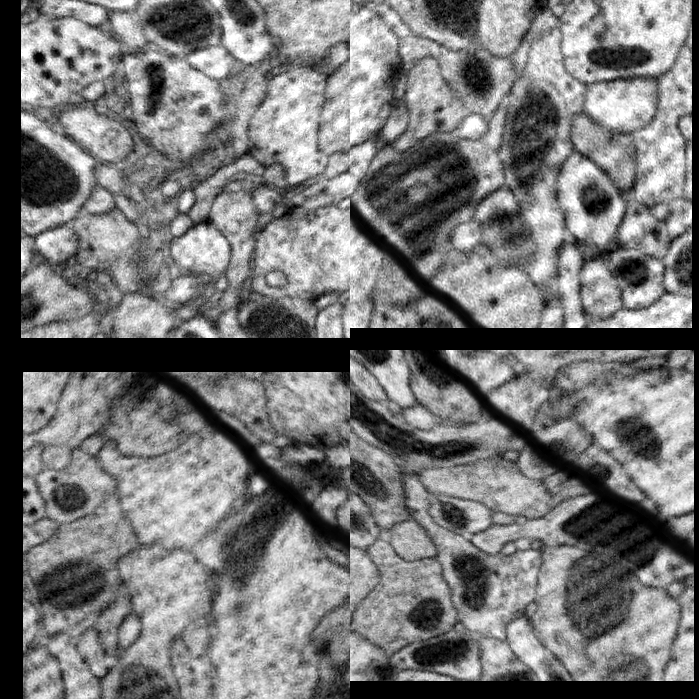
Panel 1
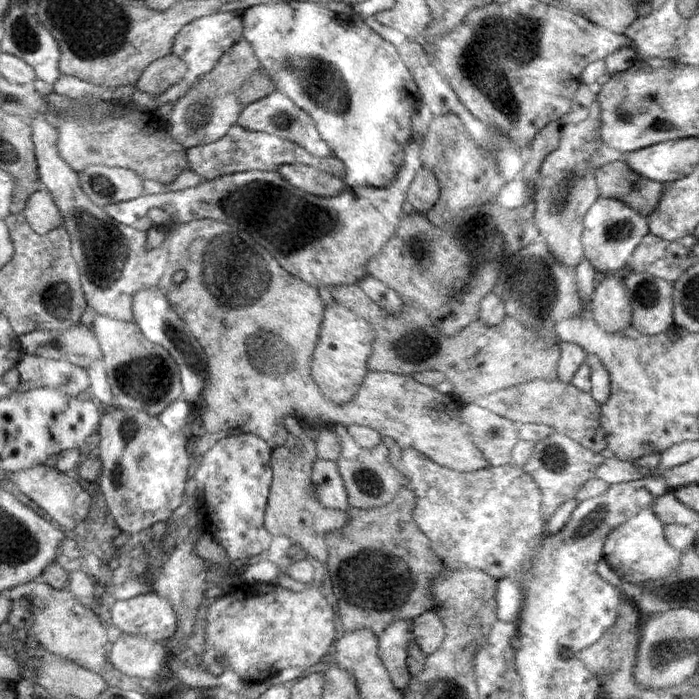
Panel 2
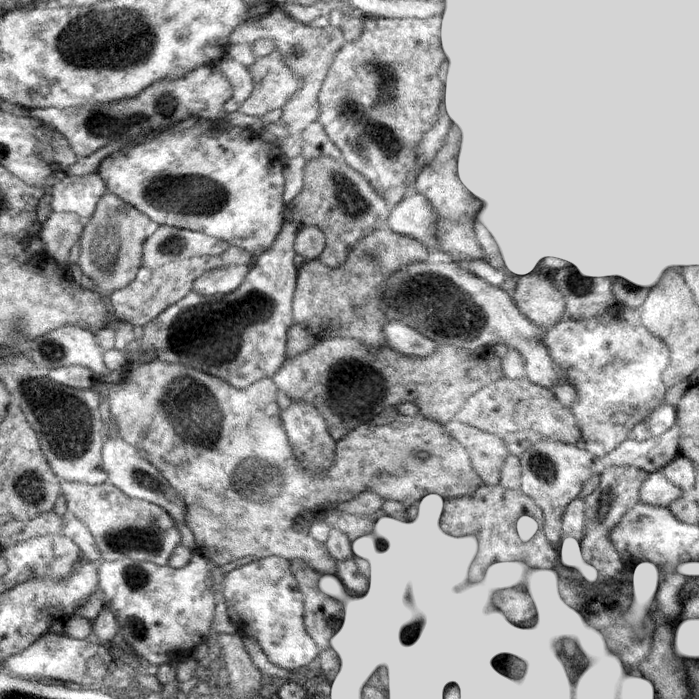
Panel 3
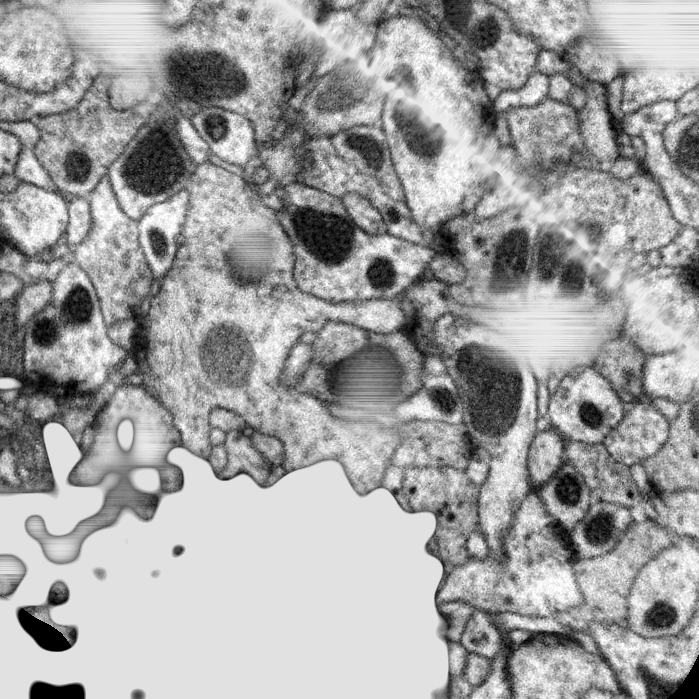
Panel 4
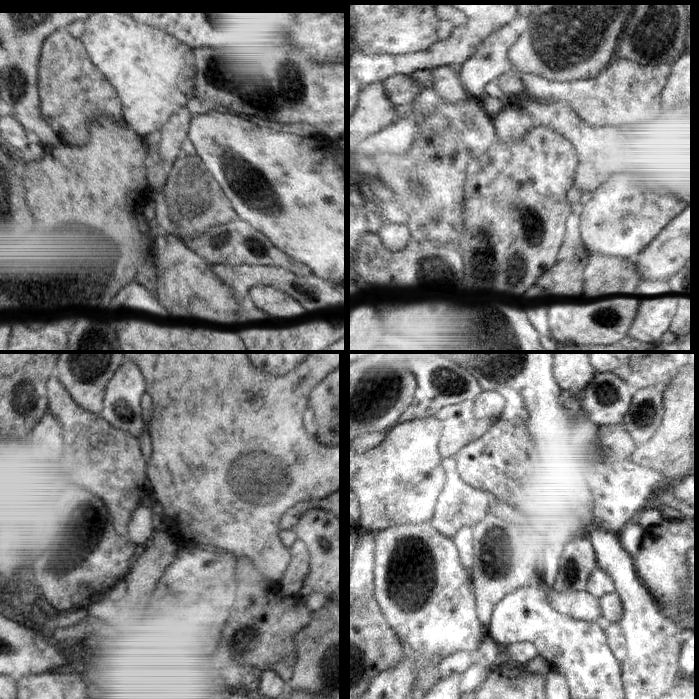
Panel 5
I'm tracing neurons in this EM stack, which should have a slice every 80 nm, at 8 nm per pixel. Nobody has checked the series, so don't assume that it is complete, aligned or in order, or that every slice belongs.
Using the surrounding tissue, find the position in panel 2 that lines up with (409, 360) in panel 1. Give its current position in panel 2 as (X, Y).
(65, 48)

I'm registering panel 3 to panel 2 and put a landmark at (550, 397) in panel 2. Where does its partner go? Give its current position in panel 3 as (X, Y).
(512, 400)

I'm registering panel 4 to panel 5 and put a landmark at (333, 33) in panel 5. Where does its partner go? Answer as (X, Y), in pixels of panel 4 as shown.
(553, 12)

